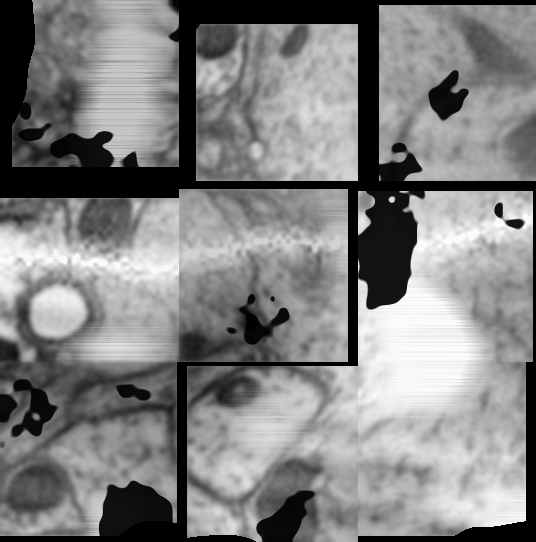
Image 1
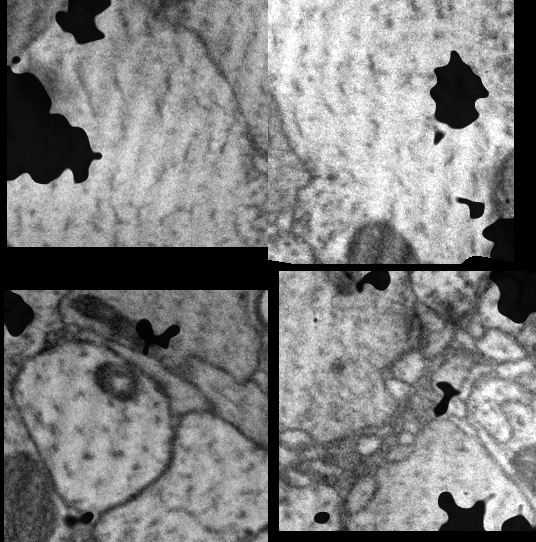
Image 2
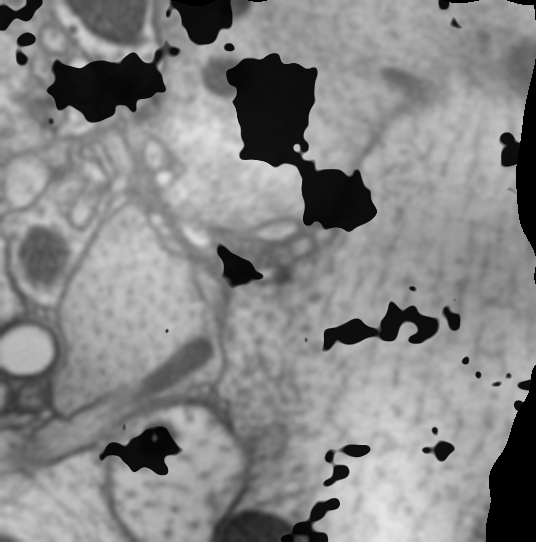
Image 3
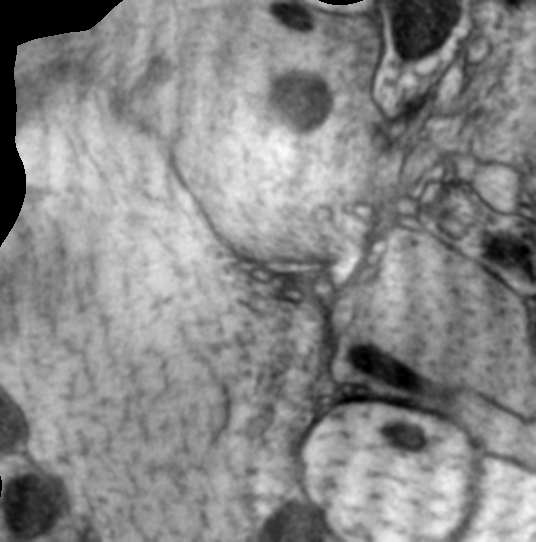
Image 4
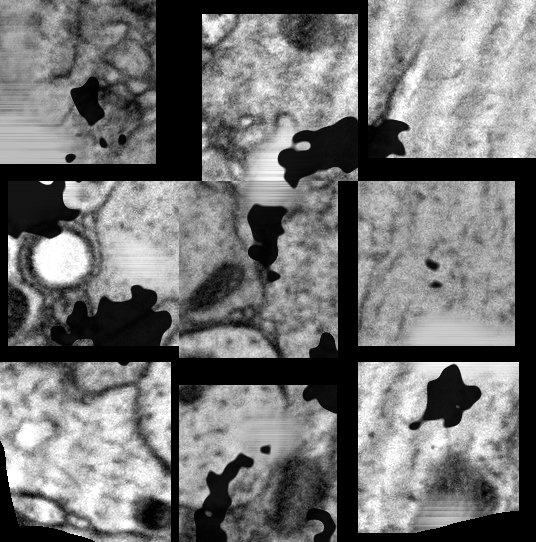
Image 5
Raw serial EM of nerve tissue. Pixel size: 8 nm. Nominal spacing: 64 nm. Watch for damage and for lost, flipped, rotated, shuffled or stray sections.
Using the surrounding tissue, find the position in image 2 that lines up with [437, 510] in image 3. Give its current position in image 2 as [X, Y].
[368, 151]

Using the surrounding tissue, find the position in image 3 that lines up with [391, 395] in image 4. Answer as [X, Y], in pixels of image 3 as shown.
[173, 394]

